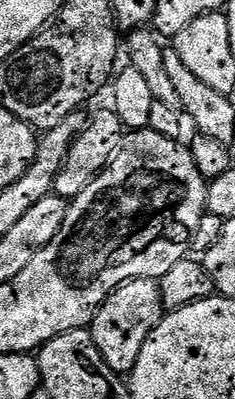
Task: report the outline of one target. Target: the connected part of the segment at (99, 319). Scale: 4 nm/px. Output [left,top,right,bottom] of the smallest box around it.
[91,277,162,375]

